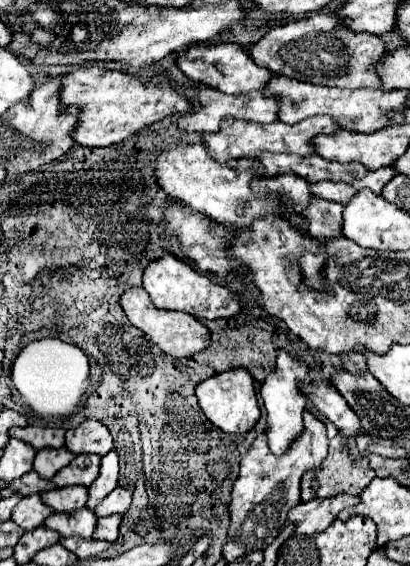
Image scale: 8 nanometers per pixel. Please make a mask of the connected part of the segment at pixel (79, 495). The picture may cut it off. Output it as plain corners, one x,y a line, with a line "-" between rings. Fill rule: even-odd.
60,487
48,493
42,493
42,503
52,507
54,511
72,513
76,509
86,507
88,489
86,487

